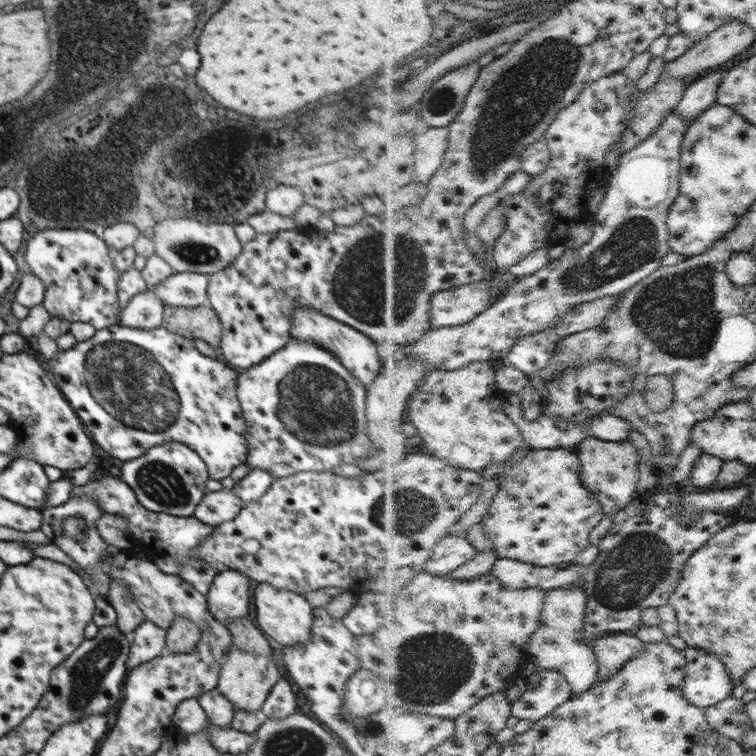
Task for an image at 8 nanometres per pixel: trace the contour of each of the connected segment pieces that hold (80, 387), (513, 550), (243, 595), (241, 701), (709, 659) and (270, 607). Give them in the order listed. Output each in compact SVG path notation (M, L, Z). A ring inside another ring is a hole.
M116 322L114 325L97 330L94 336L85 341L78 341L72 348L64 350L59 349L56 352L56 358L48 362L50 368L52 368L52 375L54 379L52 382L59 388L61 394L65 397L65 400L75 410L76 415L80 418L82 425L85 426L89 438L94 441L104 452L108 453L108 456L123 460L139 458L148 453L148 450L154 448L154 446L163 446L164 444L182 444L191 450L194 450L196 454L204 460L210 479L222 480L229 476L240 464L245 464L248 459L249 443L247 440L248 431L246 430L246 424L241 413L240 402L237 398L237 378L239 370L230 366L220 358L212 358L200 354L200 351L195 347L194 340L190 339L182 334L174 334L167 328L162 326L155 329L140 329L124 326Z
M558 448L558 449L533 449L527 452L527 455L523 456L516 465L511 467L506 474L501 477L501 484L499 486L499 492L495 496L494 503L491 505L489 512L483 518L483 523L486 526L486 532L488 536L494 540L497 550L499 551L499 558L514 558L529 562L535 565L542 566L554 566L562 564L562 562L571 562L590 546L590 534L594 532L594 528L602 522L604 518L604 505L600 502L598 495L592 492L588 487L587 483L584 482L583 478L583 460L580 454L575 448Z
M238 570L218 572L208 591L207 603L211 616L228 626L230 620L246 616L250 608L250 577Z
M232 647L227 652L224 663L221 666L217 689L222 696L228 698L234 706L234 710L246 710L259 714L260 706L270 694L274 683L280 680L280 672L276 668L270 656L256 655L248 650Z
M689 645L686 695L696 706L714 706L732 696L735 679L722 657L710 649Z
M261 582L254 588L254 606L256 606L256 624L265 634L272 636L284 647L300 645L310 639L314 608L308 603L305 595Z

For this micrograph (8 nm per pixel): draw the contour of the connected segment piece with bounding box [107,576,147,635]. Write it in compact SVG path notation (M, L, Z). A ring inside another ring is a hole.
M110 576L110 591L108 591L107 601L116 611L116 626L126 635L131 635L147 620L142 609L138 607L138 603L132 598L130 591L122 585L120 579Z

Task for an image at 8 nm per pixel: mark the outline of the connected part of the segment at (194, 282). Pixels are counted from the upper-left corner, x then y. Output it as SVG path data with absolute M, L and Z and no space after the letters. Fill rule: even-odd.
M197 272L172 273L166 280L150 287L166 305L197 307L208 305L210 275Z

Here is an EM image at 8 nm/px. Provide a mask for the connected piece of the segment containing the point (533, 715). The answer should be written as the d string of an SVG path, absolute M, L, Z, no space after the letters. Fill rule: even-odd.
M540 669L528 680L531 688L513 703L513 716L522 720L542 720L576 696L569 690L566 675L558 670Z

